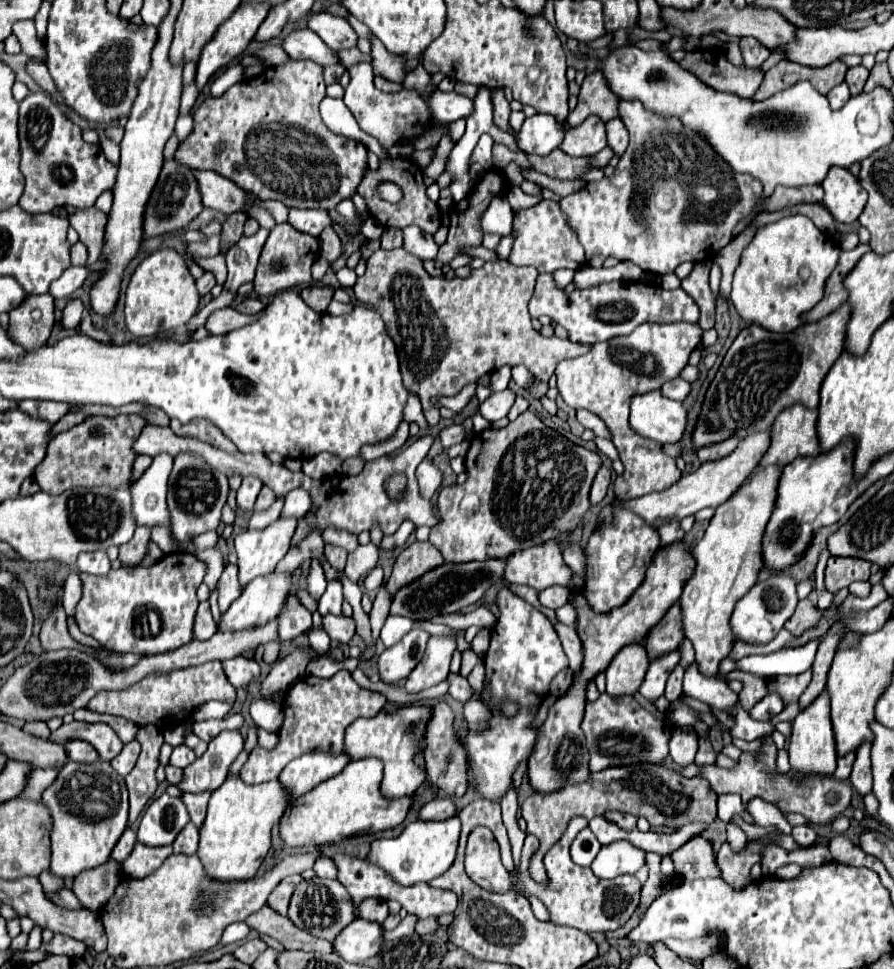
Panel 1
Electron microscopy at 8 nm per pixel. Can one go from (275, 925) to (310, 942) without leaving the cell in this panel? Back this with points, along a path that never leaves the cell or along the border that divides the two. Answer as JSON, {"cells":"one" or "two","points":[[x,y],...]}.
{"cells":"one","points":[[292,937]]}

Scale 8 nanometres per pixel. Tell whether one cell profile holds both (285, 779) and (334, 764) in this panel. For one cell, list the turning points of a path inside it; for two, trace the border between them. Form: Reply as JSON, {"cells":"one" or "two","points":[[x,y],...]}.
{"cells":"one","points":[[316,762]]}

